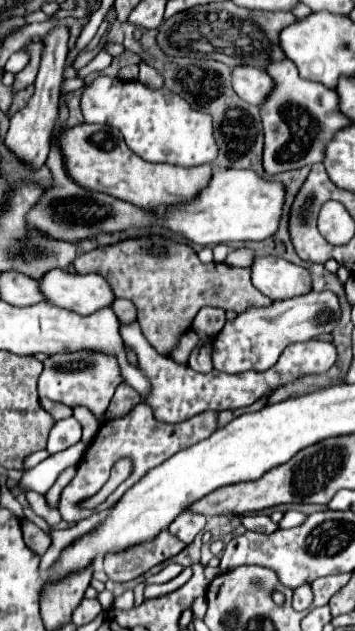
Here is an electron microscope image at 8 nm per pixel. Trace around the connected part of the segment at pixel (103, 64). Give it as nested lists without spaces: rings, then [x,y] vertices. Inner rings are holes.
[[[101,49],[90,63],[78,71],[78,77],[83,79],[94,71],[104,70],[111,64],[112,60],[113,56],[109,55],[105,49]]]

